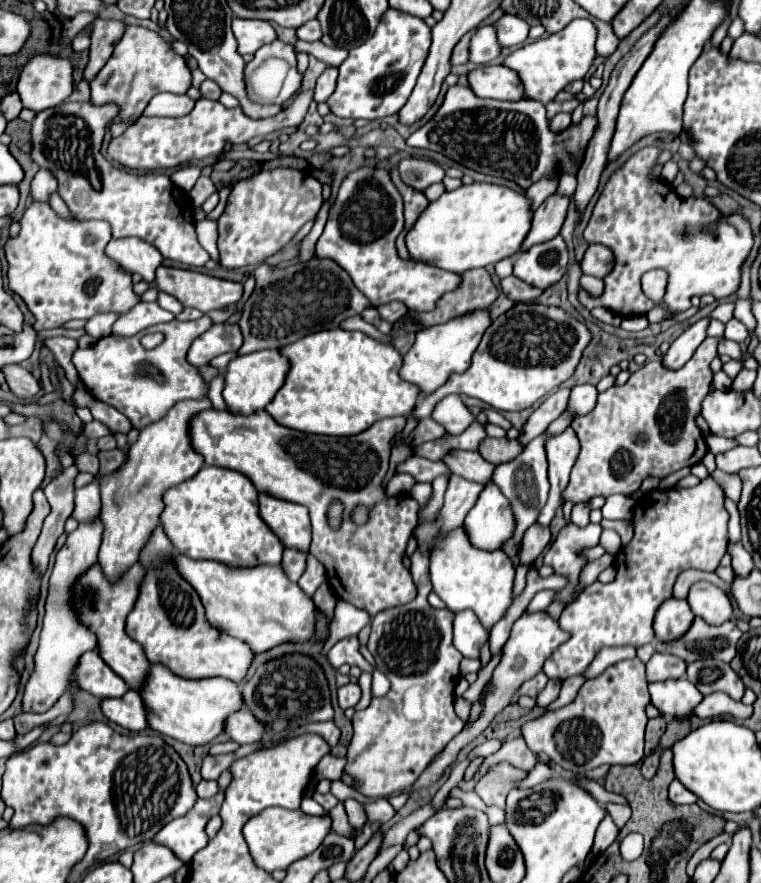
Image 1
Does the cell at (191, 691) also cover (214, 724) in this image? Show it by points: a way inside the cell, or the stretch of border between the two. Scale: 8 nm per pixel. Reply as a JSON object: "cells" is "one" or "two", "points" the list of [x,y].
{"cells":"one","points":[[202,705]]}

